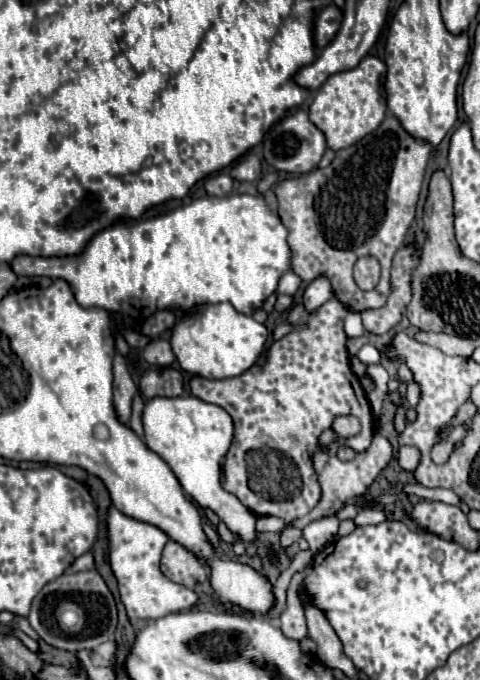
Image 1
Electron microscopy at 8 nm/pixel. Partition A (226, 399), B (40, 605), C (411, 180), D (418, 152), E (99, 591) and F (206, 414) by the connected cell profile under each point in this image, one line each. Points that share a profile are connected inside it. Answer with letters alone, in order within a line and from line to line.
A
B E
C D
F

